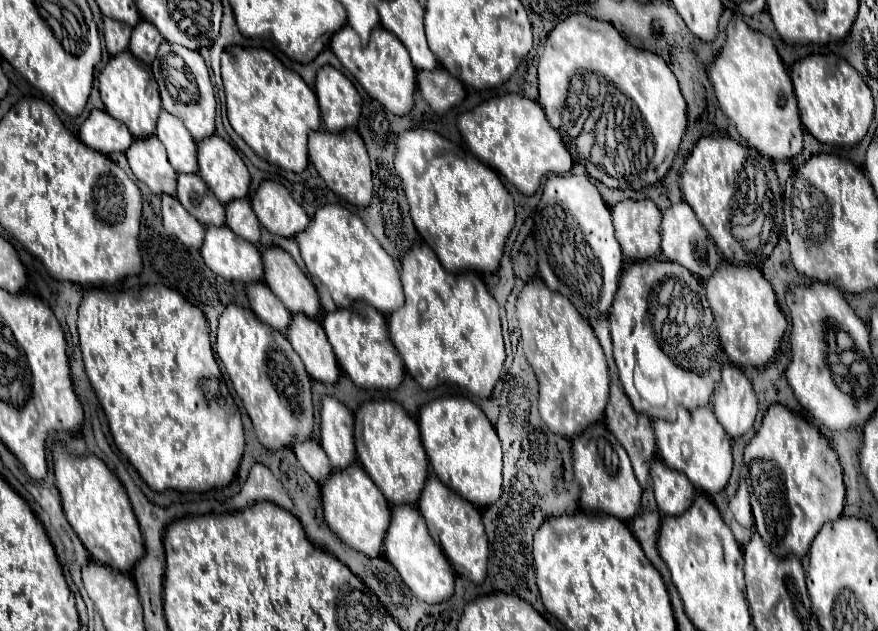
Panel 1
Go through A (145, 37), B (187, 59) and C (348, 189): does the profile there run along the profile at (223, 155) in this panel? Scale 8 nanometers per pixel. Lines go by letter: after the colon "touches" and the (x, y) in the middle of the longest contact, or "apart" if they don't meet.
A: apart
B: touches (205, 138)
C: apart

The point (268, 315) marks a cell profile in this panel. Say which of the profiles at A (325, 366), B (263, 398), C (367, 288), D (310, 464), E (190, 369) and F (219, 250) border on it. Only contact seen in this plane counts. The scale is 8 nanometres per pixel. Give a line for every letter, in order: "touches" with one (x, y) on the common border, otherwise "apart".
A: touches (289, 323)
B: touches (266, 323)
C: apart
D: apart
E: apart
F: touches (254, 281)

